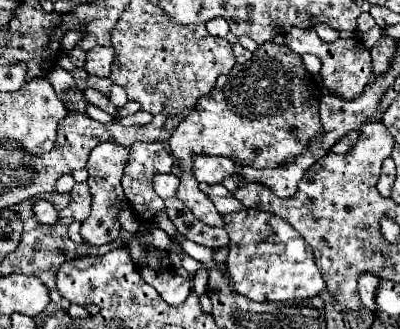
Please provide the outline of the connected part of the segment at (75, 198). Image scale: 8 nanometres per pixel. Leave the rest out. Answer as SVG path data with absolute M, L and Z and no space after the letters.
M77 183L71 191L71 203L59 211L59 217L71 217L79 223L83 223L91 213L91 193L85 183Z

